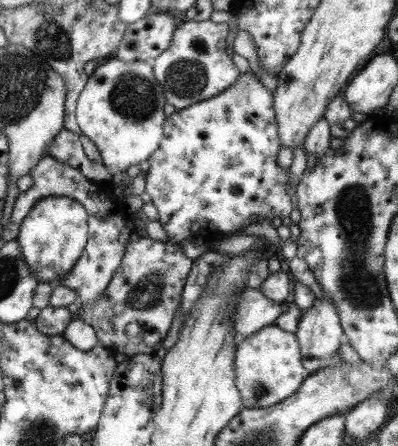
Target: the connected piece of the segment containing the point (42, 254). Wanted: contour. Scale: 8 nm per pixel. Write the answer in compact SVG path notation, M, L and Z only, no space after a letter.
M49 196L37 200L29 208L29 212L25 214L19 225L16 242L21 250L21 256L23 256L26 264L29 266L29 270L35 274L37 282L54 285L61 276L65 276L73 268L73 264L81 256L83 248L87 244L87 239L88 224L86 223L86 212L83 206L72 198Z

